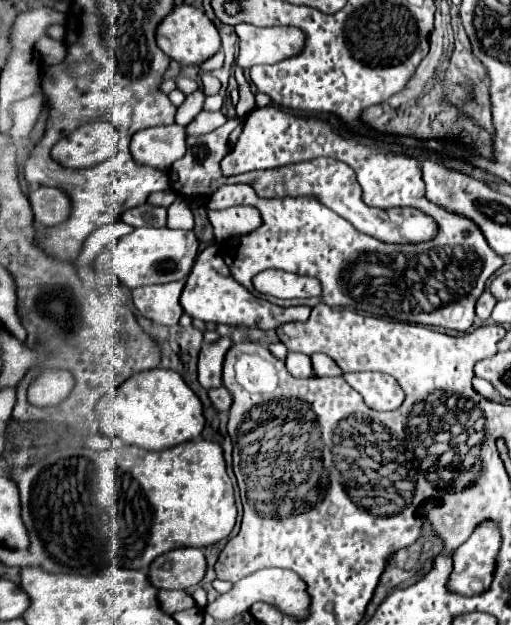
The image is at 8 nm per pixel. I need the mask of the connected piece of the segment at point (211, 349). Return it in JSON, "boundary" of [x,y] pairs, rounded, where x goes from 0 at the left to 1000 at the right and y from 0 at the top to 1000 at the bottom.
{"boundary":[[[429,542],[425,549],[397,549],[389,565],[389,613],[397,622],[432,619],[432,584],[444,558],[452,555],[452,542]]]}

